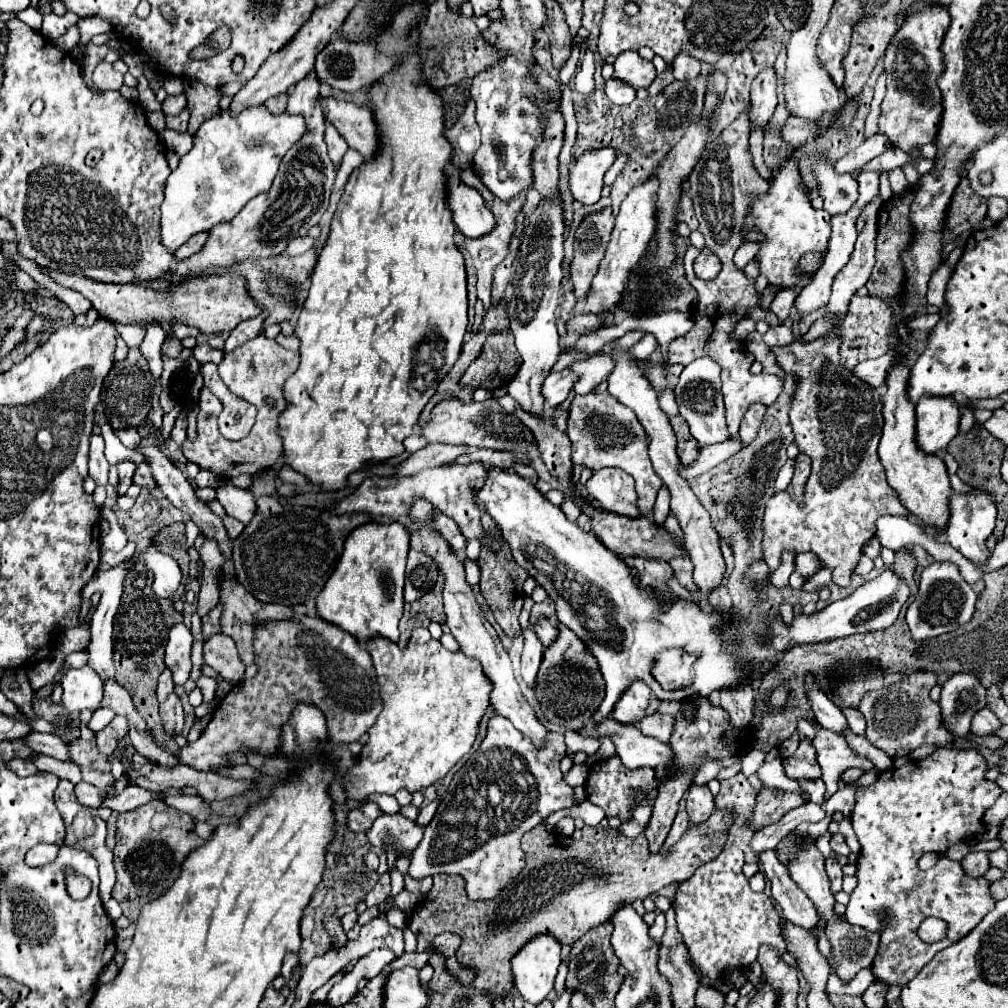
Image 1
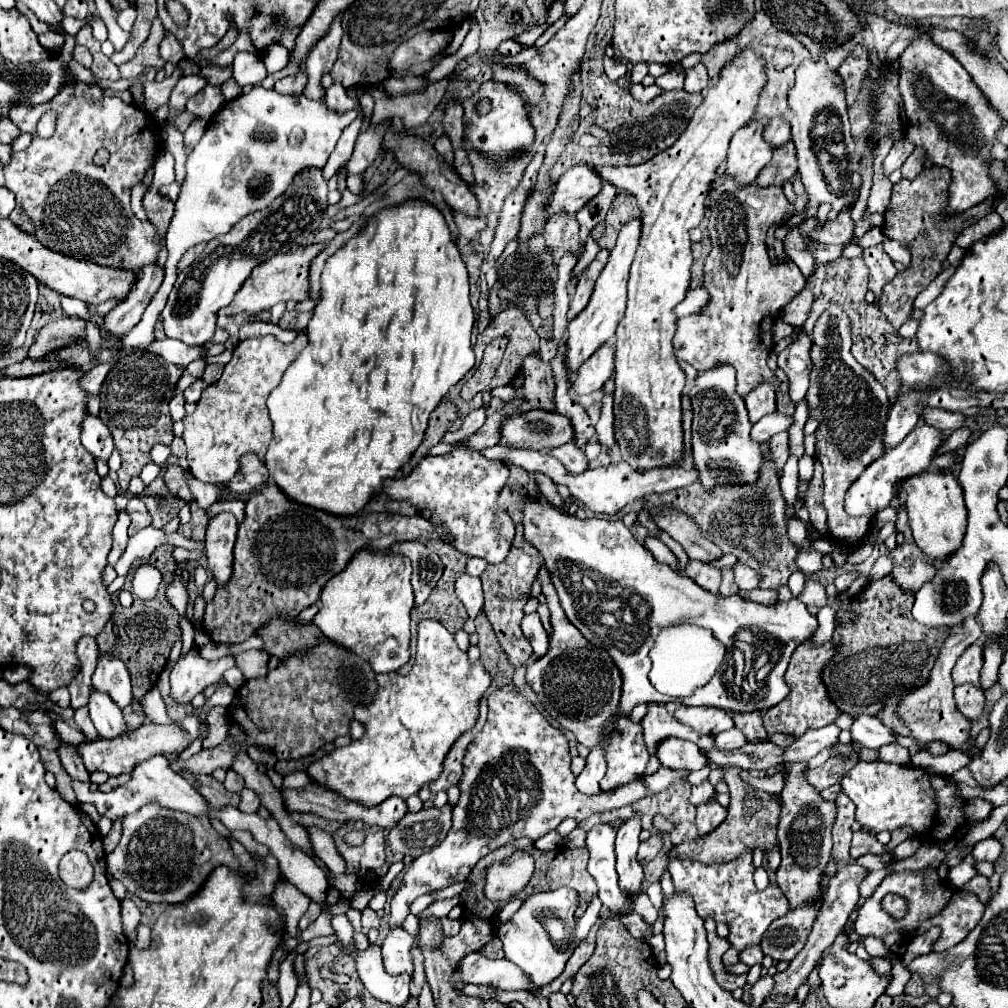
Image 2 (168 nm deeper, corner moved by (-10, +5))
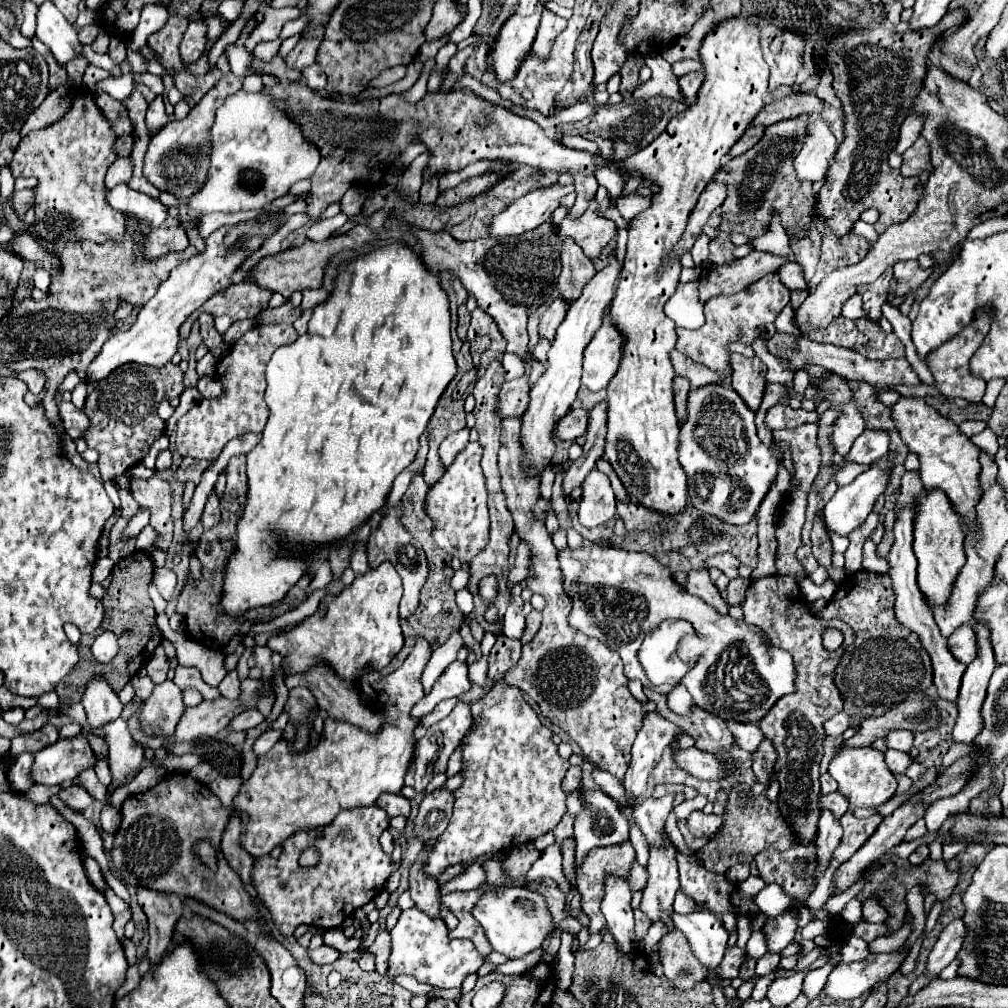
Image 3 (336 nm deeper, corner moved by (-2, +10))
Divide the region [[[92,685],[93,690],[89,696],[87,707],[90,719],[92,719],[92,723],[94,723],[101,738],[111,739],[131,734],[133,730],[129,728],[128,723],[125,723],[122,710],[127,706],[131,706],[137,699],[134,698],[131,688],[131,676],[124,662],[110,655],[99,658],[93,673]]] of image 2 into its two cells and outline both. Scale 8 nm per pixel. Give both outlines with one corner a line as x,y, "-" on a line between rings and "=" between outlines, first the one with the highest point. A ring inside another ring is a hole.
105,655
97,661
92,685
93,689
110,696
114,704
122,710
137,701
132,692
131,676
126,665
122,660
110,655
=
93,689
87,707
90,719
101,738
111,739
133,732
124,721
122,709
118,708
105,693

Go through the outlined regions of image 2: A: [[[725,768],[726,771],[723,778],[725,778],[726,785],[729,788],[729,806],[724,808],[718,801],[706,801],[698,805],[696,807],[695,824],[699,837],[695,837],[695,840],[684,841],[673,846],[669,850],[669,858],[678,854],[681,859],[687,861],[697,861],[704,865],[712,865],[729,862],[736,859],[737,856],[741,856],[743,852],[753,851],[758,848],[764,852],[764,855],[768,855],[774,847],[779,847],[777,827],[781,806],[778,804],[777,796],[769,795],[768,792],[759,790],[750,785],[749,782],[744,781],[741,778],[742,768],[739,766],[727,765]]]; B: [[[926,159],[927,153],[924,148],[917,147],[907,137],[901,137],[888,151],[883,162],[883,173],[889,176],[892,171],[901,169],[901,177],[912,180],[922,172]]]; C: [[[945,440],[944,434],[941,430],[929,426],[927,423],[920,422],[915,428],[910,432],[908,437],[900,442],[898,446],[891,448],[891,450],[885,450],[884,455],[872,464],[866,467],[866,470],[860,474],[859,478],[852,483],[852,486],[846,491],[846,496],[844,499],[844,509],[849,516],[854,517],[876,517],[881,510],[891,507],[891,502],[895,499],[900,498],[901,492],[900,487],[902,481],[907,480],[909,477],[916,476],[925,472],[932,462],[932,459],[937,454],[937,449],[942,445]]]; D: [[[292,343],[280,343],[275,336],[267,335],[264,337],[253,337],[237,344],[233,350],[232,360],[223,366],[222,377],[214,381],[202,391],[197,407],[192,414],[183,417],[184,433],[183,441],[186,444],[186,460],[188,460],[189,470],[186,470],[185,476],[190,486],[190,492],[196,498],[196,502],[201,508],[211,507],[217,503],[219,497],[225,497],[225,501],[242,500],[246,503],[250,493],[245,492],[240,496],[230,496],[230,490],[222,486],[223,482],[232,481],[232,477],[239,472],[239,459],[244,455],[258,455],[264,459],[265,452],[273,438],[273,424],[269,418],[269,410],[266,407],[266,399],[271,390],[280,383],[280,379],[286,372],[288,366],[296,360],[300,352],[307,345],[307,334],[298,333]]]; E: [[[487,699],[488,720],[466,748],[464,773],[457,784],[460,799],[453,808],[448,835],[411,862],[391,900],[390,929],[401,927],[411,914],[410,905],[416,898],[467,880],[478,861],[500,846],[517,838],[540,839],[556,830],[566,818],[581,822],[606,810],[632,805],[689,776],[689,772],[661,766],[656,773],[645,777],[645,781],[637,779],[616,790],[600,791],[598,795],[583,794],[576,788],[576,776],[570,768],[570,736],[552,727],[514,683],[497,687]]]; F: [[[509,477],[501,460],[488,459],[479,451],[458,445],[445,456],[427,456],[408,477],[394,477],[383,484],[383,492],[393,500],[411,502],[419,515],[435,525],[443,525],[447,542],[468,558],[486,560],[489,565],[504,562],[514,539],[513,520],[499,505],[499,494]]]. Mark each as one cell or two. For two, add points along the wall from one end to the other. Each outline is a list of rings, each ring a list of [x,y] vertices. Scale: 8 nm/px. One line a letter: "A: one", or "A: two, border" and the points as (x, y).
A: two, border (727, 808), (722, 821), (705, 835), (699, 836)
B: two, border (916, 146), (901, 164), (901, 168)
C: one
D: two, border (189, 469), (200, 481), (221, 483)
E: one
F: one

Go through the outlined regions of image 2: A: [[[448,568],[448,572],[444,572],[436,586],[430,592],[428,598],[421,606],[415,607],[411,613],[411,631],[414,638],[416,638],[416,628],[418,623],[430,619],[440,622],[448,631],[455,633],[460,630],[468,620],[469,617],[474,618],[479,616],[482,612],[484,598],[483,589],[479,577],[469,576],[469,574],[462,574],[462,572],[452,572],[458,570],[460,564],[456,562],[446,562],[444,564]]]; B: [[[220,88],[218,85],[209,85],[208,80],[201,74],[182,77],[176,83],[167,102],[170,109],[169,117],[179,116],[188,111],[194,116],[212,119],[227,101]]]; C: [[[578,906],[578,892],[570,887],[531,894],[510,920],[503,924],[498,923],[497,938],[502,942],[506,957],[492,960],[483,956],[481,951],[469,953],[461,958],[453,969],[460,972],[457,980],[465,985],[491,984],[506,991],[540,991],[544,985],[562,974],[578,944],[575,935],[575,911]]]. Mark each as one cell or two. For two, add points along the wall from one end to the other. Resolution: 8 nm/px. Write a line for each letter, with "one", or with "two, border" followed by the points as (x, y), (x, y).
A: two, border (462, 574), (454, 584), (454, 593), (465, 607), (469, 616)
B: two, border (208, 85), (197, 91), (186, 102), (185, 110)
C: two, border (505, 958), (514, 963), (538, 990)

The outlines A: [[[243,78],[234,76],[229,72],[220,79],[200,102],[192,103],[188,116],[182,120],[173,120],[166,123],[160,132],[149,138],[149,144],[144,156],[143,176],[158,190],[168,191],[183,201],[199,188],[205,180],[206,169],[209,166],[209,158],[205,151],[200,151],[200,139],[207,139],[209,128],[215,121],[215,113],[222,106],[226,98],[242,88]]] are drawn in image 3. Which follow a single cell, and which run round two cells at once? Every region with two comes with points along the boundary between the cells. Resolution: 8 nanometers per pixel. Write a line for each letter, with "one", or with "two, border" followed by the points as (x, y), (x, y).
A: one

